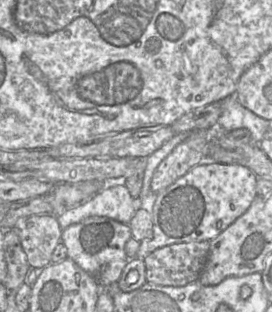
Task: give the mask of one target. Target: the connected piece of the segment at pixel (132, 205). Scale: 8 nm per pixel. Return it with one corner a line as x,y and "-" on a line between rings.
126,185
104,187
85,203
62,213
57,220
62,230
90,216
104,216
129,224
139,208
139,201
130,195

